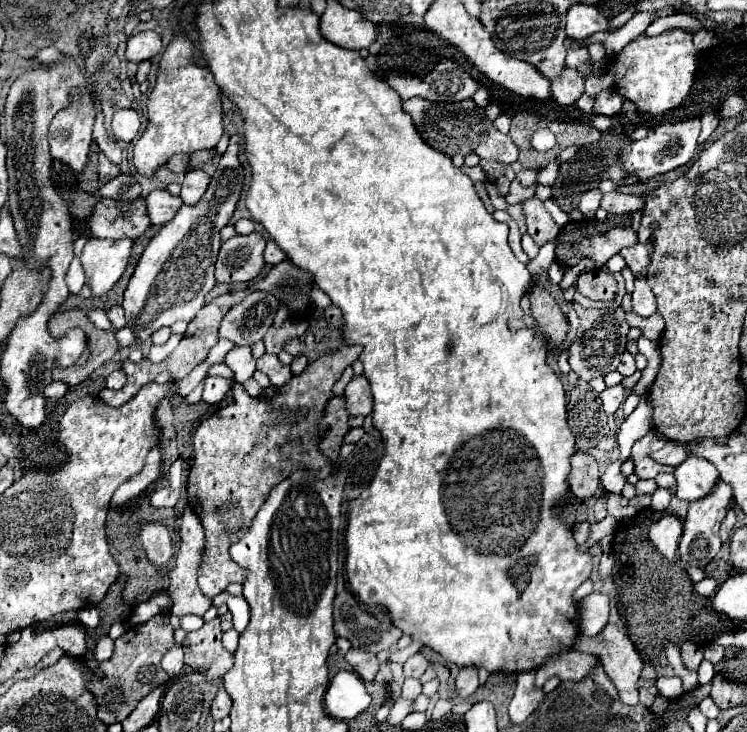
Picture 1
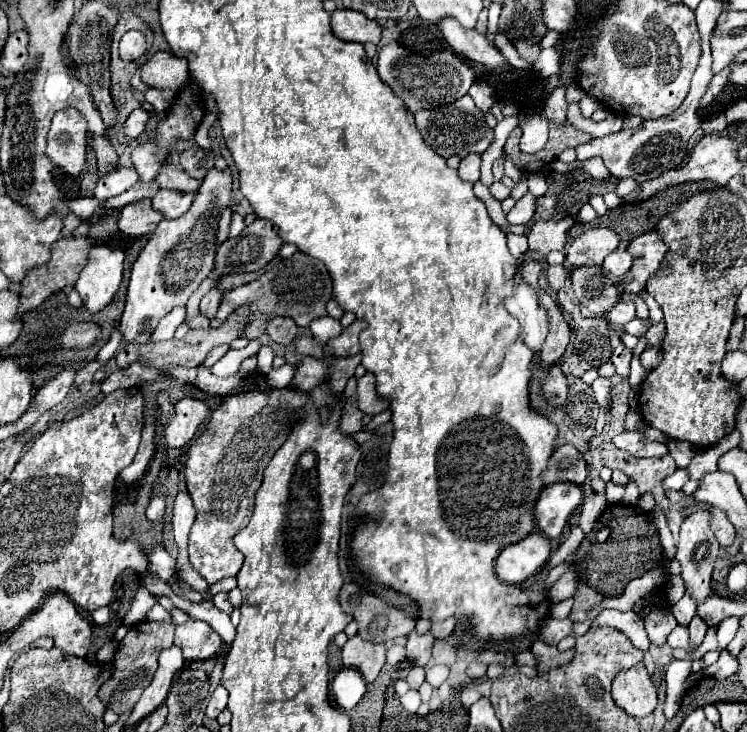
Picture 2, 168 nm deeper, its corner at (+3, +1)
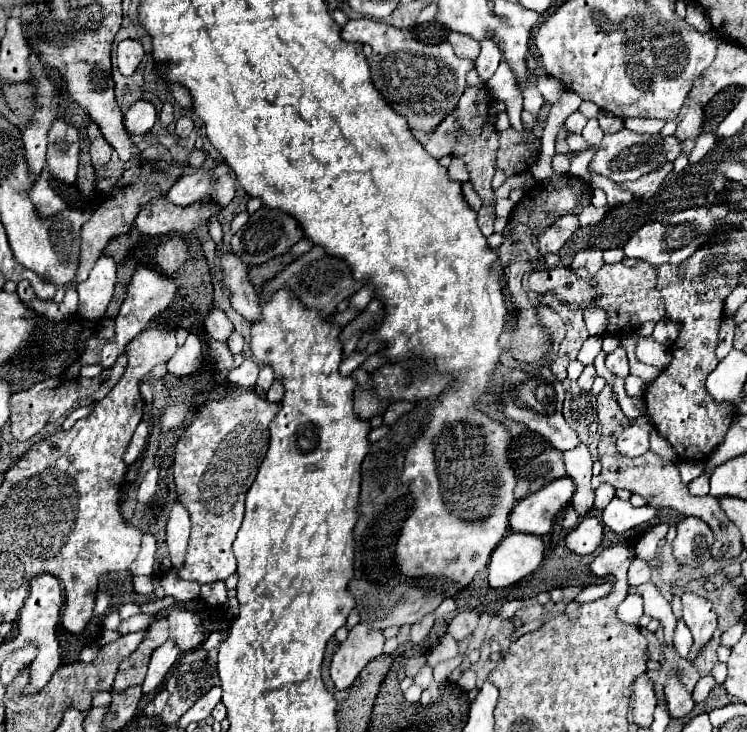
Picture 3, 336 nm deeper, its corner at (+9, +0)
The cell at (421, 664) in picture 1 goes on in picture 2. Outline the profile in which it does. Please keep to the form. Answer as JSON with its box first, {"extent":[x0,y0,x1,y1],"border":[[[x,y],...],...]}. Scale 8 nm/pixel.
{"extent":[406,630,434,666],"border":[[[412,630],[412,632],[408,634],[408,644],[406,644],[408,654],[406,654],[406,658],[408,658],[414,666],[426,666],[426,662],[430,660],[432,644],[434,644],[432,632],[418,634],[416,630]]]}

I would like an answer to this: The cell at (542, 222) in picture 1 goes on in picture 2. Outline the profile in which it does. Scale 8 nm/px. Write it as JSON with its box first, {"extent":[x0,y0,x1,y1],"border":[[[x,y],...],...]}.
{"extent":[528,218,574,256],"border":[[[564,218],[558,222],[552,222],[552,220],[536,222],[528,232],[530,252],[546,256],[548,252],[562,250],[568,240],[568,230],[572,228],[572,224],[574,224],[574,218]]]}

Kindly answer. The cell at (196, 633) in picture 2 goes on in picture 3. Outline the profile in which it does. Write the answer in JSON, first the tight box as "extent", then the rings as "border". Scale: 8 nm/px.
{"extent":[168,607,206,653],"border":[[[174,607],[168,613],[168,621],[170,621],[170,639],[180,647],[182,653],[198,649],[204,643],[206,633],[204,633],[202,621],[196,613]]]}

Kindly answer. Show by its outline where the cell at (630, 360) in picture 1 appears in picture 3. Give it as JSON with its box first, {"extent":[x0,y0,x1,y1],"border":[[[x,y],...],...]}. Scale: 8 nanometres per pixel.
{"extent":[606,347,628,379],"border":[[[618,347],[616,351],[612,351],[612,353],[606,357],[606,367],[608,367],[616,377],[626,379],[626,377],[628,377],[628,359],[626,359],[626,351],[624,351],[622,347]]]}

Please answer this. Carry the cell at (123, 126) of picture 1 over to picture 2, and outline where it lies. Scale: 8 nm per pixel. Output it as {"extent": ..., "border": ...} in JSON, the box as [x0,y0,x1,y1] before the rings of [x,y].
{"extent":[124,106,150,138],"border":[[[142,106],[136,108],[130,114],[130,118],[126,120],[126,124],[124,124],[124,134],[130,136],[130,138],[138,138],[144,132],[144,128],[146,128],[148,118],[150,118],[150,112],[146,108],[142,108]]]}

